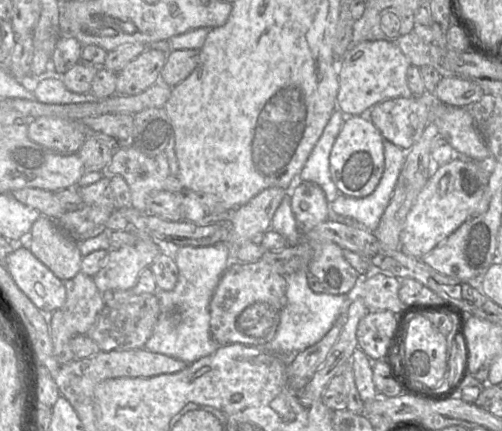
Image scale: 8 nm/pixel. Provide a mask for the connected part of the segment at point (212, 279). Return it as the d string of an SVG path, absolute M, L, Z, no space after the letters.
M225 242L209 246L180 246L171 251L178 267L178 279L170 291L157 290L159 315L152 335L144 347L186 364L214 353L219 344L210 332L210 300L225 270L232 263L233 248Z

